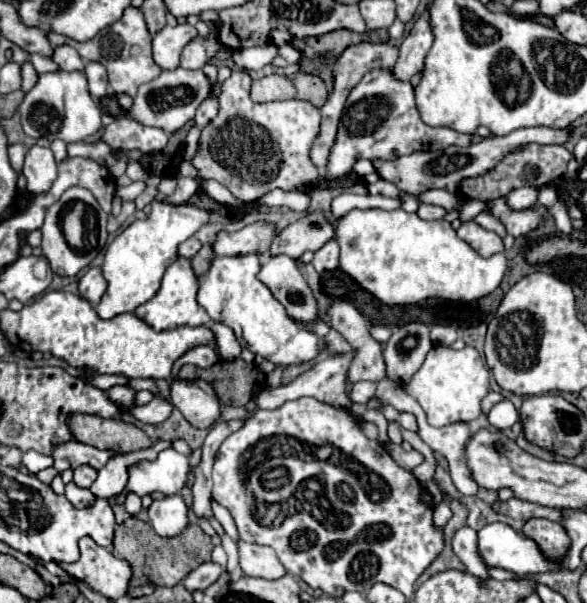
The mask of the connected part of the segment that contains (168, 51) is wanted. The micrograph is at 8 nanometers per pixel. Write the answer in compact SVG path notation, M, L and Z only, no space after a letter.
M189 23L169 27L165 25L153 35L153 59L161 69L175 69L179 65L179 55L183 47L197 37L197 29Z

